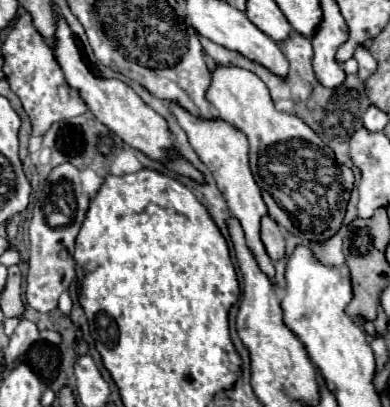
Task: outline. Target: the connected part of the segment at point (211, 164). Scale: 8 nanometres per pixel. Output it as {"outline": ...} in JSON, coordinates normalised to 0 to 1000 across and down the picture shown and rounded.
{"outline":[[[433,251],[433,265],[438,265],[449,295],[459,300],[459,310],[474,319],[474,329],[485,339],[485,354],[495,359],[495,369],[505,373],[505,383],[515,388],[515,398],[546,423],[546,432],[556,442],[556,457],[562,457],[562,467],[572,472],[572,482],[582,491],[587,521],[623,555],[633,604],[654,624],[659,649],[669,654],[669,663],[690,683],[700,683],[705,678],[700,644],[679,624],[679,604],[669,604],[669,580],[659,575],[664,541],[669,541],[669,531],[685,526],[685,506],[679,506],[679,496],[669,486],[669,467],[664,467],[664,457],[659,457],[644,418],[638,418],[638,349],[633,349],[633,334],[618,319],[608,319],[597,305],[587,305],[587,300],[577,300],[567,290],[536,290],[536,295],[505,290],[505,285],[485,280],[474,265],[464,265],[449,251]]]}

